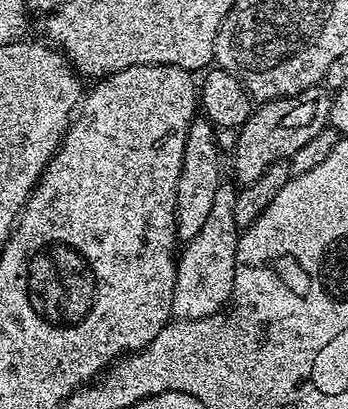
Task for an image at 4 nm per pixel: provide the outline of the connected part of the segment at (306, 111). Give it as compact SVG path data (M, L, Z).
M321 84L290 98L260 103L235 134L237 143L233 146L233 174L238 183L241 186L251 184L259 180L271 164L292 159L293 154L307 144L307 140L319 136L319 132L330 125L332 103L330 91Z

